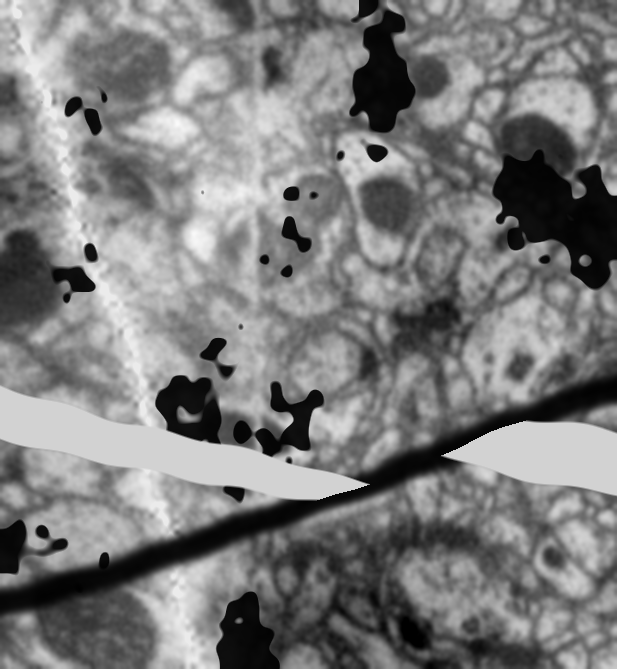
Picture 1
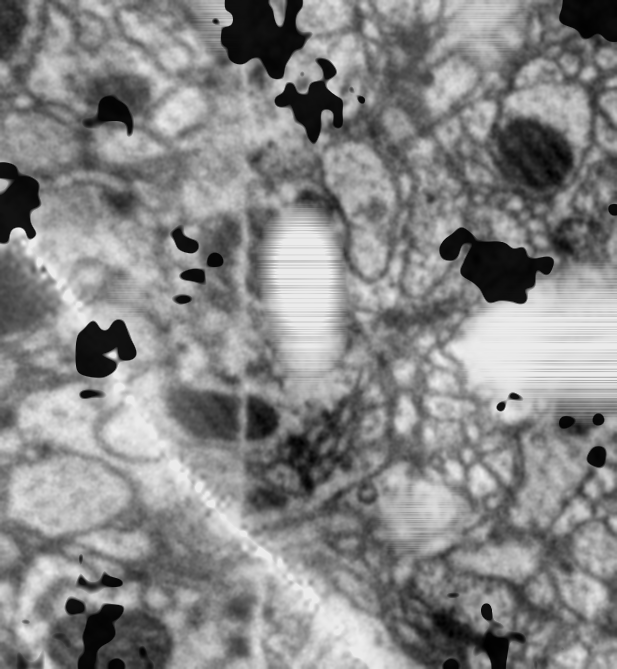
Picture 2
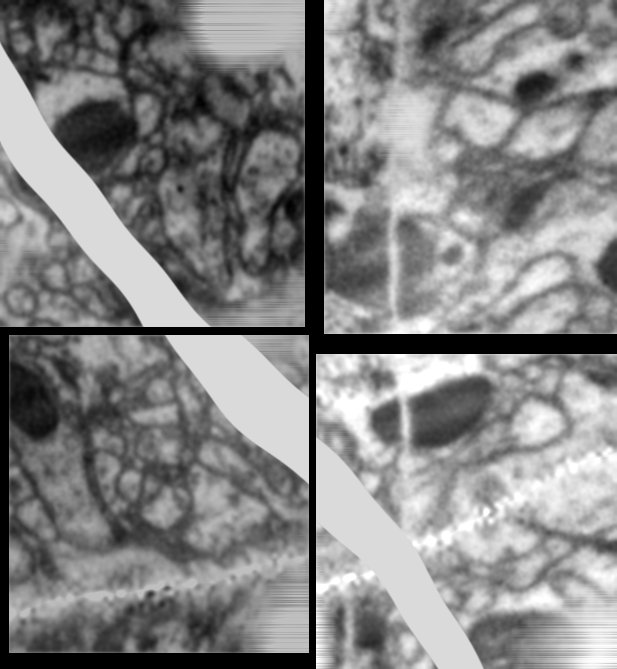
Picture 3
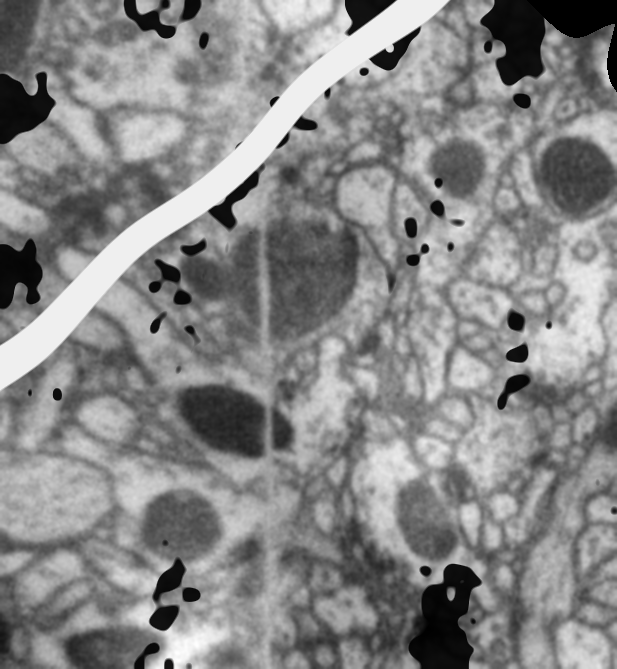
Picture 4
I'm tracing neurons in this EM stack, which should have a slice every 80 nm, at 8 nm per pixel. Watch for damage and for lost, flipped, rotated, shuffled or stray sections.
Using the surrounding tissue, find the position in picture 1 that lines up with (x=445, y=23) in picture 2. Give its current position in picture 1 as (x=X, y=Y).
(x=457, y=13)

